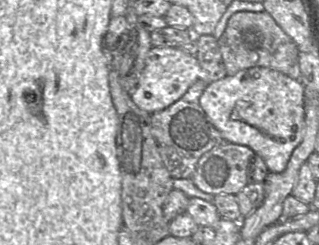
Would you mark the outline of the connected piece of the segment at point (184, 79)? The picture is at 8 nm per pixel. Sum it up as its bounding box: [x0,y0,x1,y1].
[131,46,199,114]

